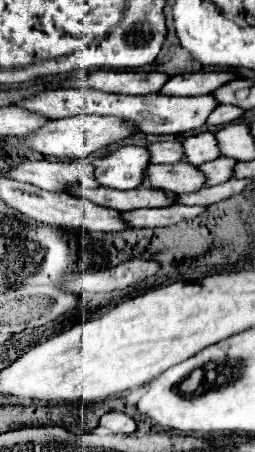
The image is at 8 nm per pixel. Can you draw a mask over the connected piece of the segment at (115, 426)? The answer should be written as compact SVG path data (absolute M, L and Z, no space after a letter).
M108 412L100 418L100 428L112 434L132 434L136 430L136 422L122 412Z

